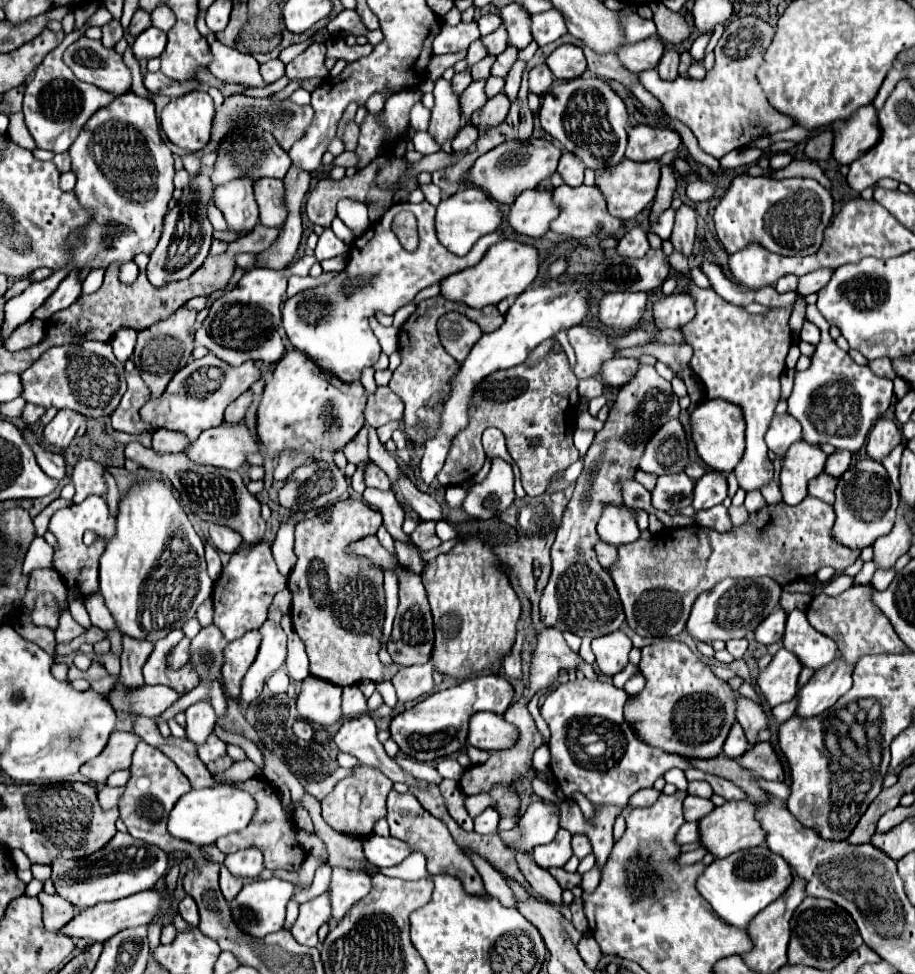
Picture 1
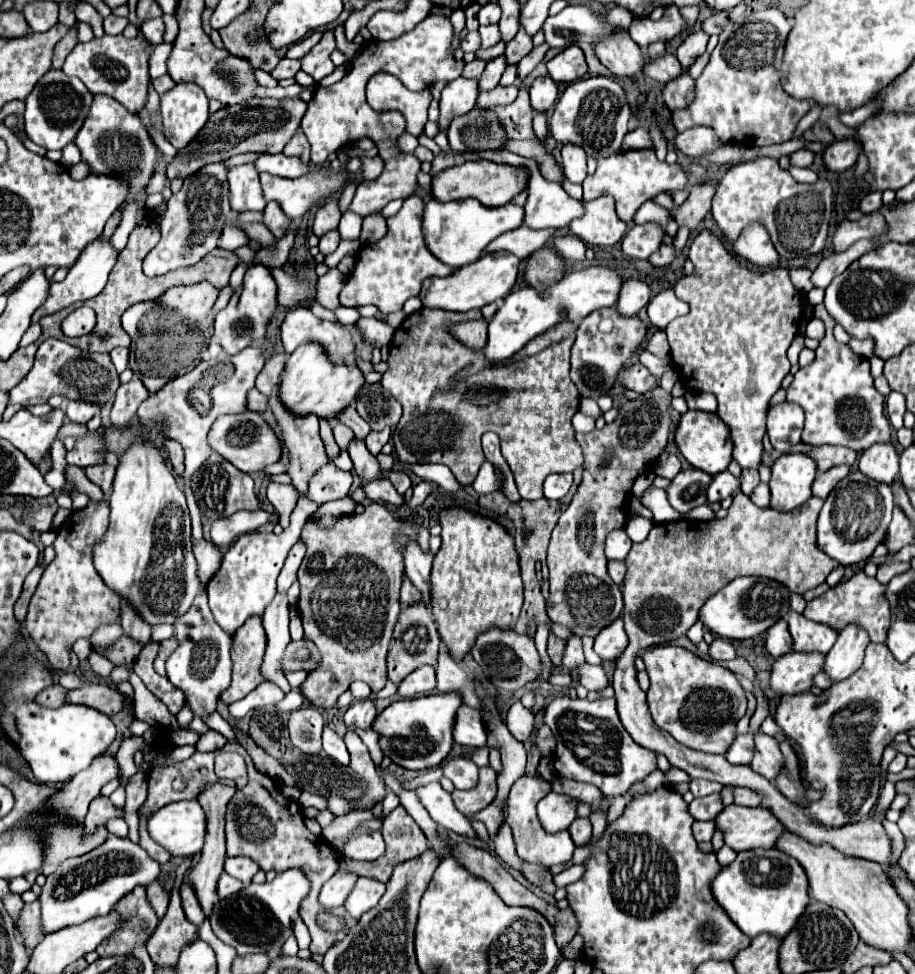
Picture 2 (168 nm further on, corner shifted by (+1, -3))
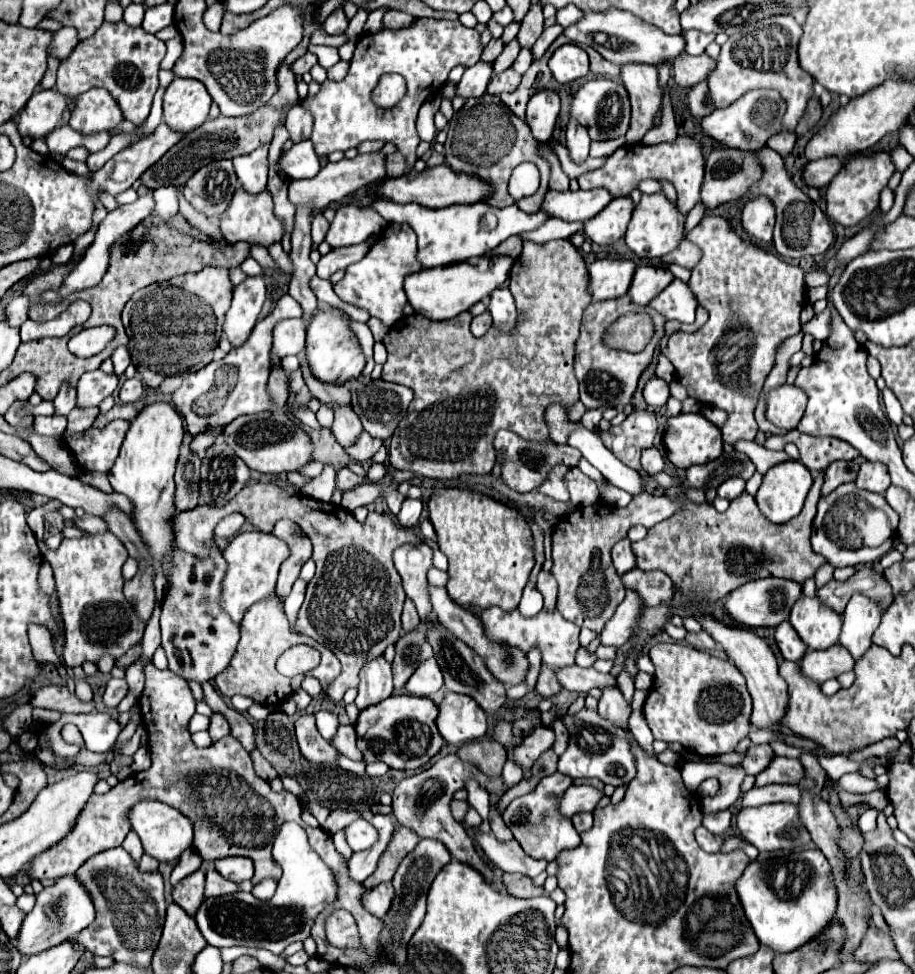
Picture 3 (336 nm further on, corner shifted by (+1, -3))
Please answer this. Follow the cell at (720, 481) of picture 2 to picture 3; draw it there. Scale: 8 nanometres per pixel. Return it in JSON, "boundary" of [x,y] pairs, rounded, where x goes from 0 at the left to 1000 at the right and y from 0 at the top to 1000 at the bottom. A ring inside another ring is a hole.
{"boundary":[[[797,491],[797,493],[792,493],[792,495],[784,501],[784,509],[786,509],[786,511],[801,513],[801,511],[805,511],[812,503],[814,503],[812,491]]]}

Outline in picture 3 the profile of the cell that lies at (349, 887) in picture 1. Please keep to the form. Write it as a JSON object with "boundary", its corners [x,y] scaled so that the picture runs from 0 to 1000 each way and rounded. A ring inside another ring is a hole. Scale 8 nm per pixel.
{"boundary":[[[419,906],[405,914],[397,914],[397,920],[395,920],[395,928],[401,936],[405,936],[408,940],[416,943],[419,936],[423,936],[423,930],[427,930],[427,922],[430,922],[432,914],[427,910],[427,906]]]}

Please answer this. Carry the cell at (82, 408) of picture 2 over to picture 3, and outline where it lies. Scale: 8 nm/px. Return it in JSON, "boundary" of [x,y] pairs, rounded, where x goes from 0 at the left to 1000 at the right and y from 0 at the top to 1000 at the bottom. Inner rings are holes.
{"boundary":[[[102,380],[89,386],[84,394],[84,417],[86,419],[106,419],[115,409],[123,407],[130,388]]]}

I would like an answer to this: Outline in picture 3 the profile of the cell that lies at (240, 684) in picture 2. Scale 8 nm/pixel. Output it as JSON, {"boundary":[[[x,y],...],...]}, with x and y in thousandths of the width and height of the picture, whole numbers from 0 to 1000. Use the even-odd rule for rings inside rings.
{"boundary":[[[301,612],[274,622],[270,626],[266,639],[263,639],[263,657],[259,661],[252,684],[248,684],[248,688],[244,692],[239,692],[239,696],[235,696],[239,710],[248,717],[252,717],[257,713],[266,713],[266,715],[277,717],[281,723],[305,723],[305,721],[309,721],[314,715],[318,715],[327,706],[329,694],[314,696],[314,694],[305,692],[301,688],[301,680],[309,671],[309,667],[316,667],[320,661],[331,661],[331,659],[349,667],[350,682],[344,688],[338,690],[338,694],[344,694],[351,700],[351,704],[357,706],[357,702],[373,690],[373,682],[366,676],[366,671],[340,654],[316,651],[316,639],[314,639],[314,632],[309,628],[309,620],[301,618]]]}

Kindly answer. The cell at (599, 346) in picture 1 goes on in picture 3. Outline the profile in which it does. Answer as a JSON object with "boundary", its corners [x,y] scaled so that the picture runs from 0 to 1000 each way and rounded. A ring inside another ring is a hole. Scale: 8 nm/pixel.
{"boundary":[[[685,304],[681,306],[672,306],[668,310],[646,310],[639,316],[637,322],[637,331],[635,331],[635,345],[631,349],[628,355],[628,386],[633,392],[633,400],[635,400],[635,413],[639,415],[639,419],[674,419],[679,421],[692,407],[694,398],[696,398],[696,390],[701,386],[701,382],[707,378],[714,359],[720,355],[720,349],[725,347],[727,339],[725,333],[727,329],[722,326],[722,322],[716,322],[716,318],[711,318],[711,314],[701,314],[705,322],[711,324],[714,335],[716,335],[716,343],[711,347],[711,351],[705,355],[705,359],[690,363],[690,361],[681,361],[681,359],[670,359],[661,353],[661,341],[663,335],[668,335],[677,324],[683,324],[687,320],[698,318],[698,314],[694,314]]]}

